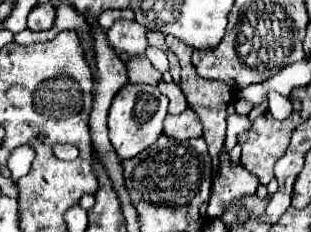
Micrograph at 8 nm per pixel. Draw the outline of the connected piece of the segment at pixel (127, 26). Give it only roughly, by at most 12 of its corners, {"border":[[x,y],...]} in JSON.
{"border":[[117,20],[109,44],[131,56],[145,52],[147,30],[135,20]]}

